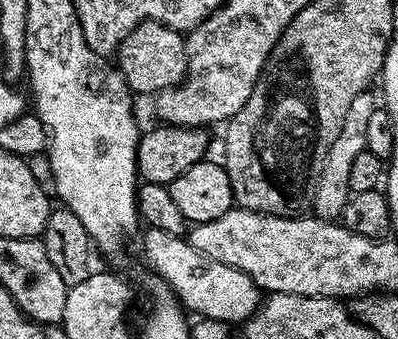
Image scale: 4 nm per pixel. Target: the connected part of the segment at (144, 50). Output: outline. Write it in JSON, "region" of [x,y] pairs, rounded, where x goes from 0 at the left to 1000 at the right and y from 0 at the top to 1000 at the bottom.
{"region":[[[364,59],[359,71],[339,77],[296,133],[291,198],[307,215],[329,274],[394,277],[417,260],[445,260],[457,245],[457,233],[467,227],[467,124],[460,97],[442,91],[440,83],[425,83],[420,71],[405,71],[389,59]]]}

